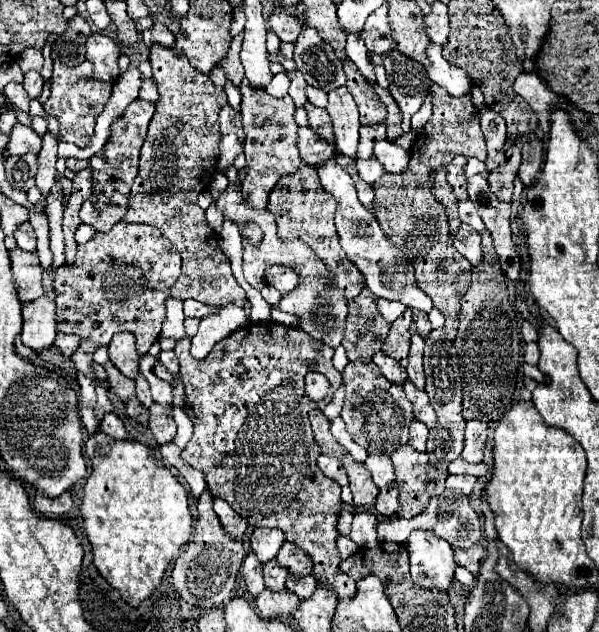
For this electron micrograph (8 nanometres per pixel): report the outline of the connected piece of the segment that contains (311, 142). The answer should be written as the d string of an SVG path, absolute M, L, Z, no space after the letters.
M309 127L299 129L301 139L301 157L305 163L317 167L319 161L325 161L327 157L335 157L335 149L325 139L317 139Z

